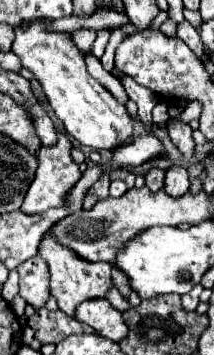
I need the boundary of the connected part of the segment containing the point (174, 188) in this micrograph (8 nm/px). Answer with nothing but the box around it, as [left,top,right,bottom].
[166,165,190,197]

